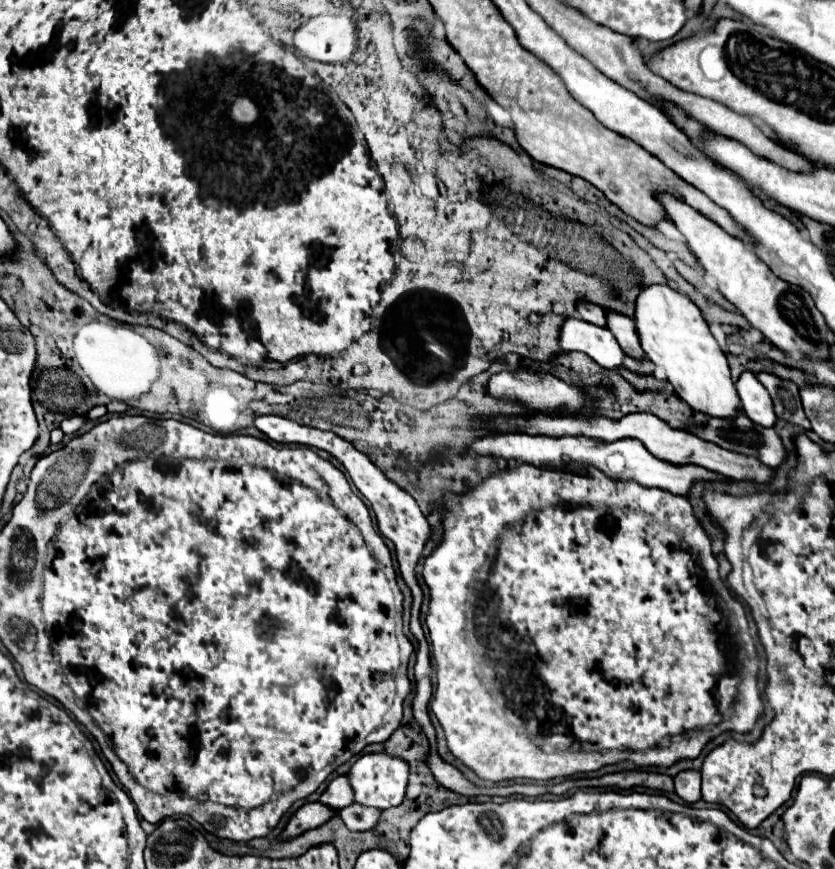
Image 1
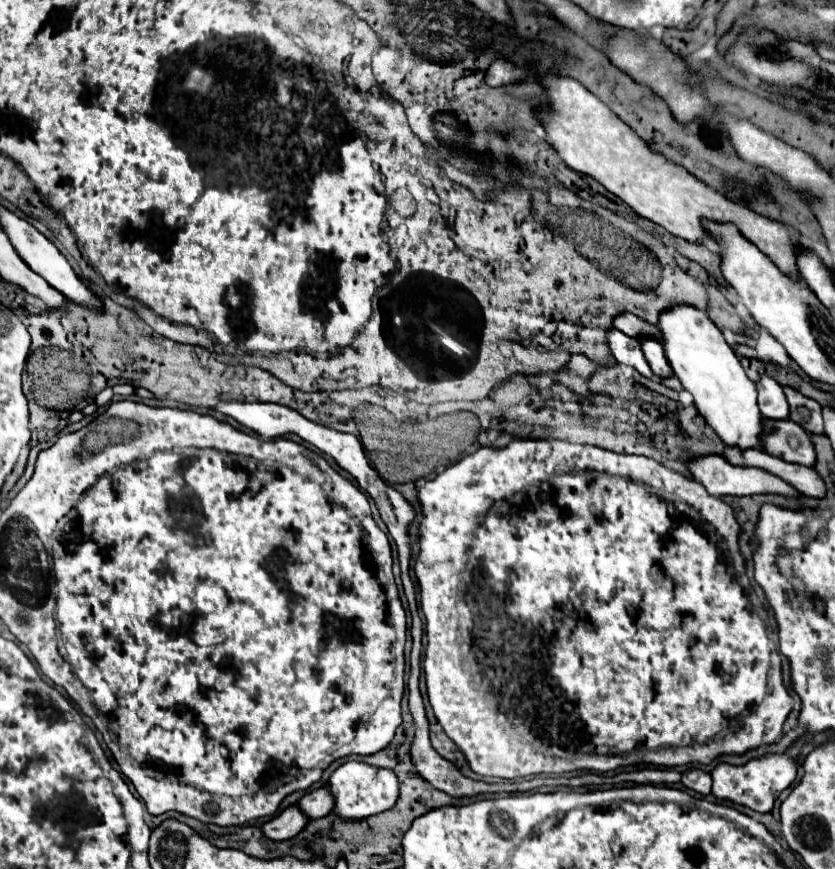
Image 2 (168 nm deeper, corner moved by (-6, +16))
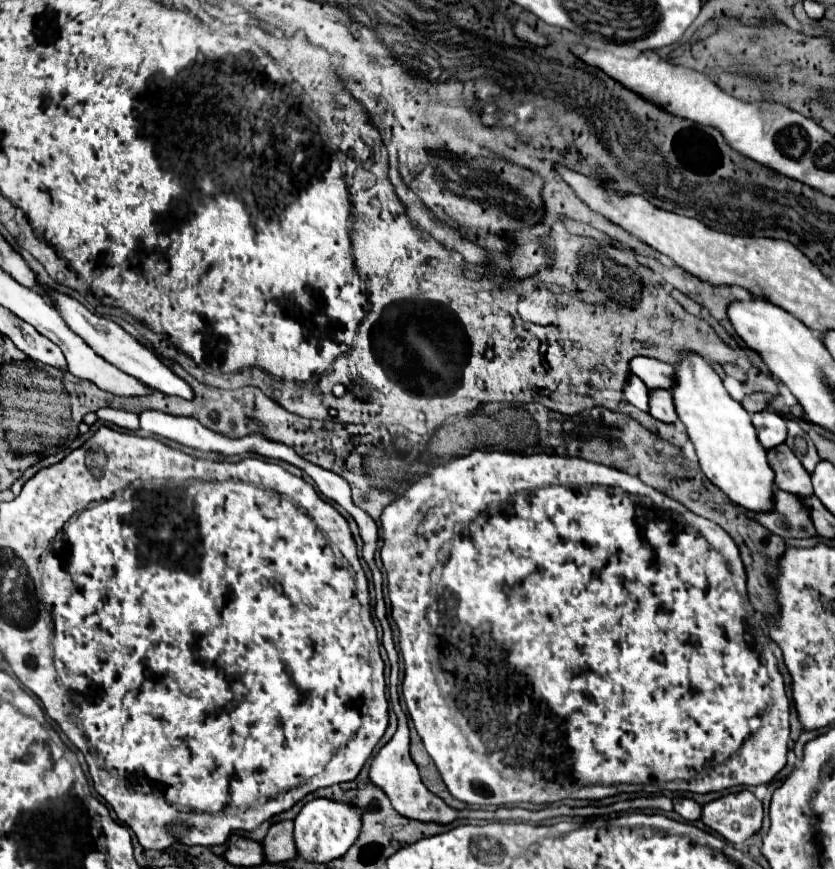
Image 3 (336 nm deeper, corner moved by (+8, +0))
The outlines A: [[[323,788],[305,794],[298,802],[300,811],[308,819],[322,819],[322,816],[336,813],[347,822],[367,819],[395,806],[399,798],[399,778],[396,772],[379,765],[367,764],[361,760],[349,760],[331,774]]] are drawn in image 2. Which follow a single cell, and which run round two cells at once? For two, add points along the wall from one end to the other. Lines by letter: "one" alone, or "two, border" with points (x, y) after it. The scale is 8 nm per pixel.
A: two, border (327, 784), (334, 801), (332, 812)

